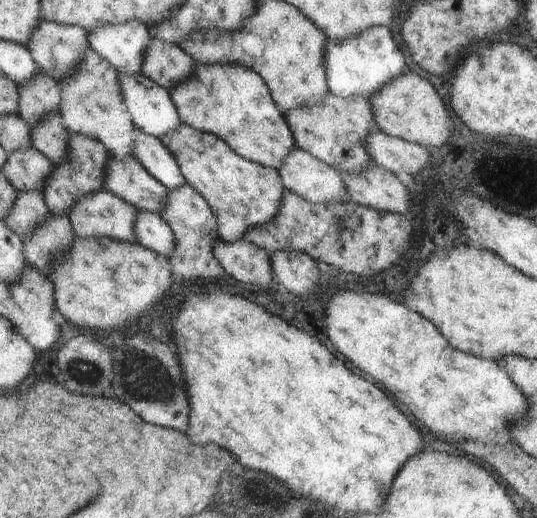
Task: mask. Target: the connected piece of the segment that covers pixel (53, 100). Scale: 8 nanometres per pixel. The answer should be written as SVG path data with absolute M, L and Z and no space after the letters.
M39 73L18 88L19 113L30 127L49 113L59 112L61 93L59 83L47 73Z

